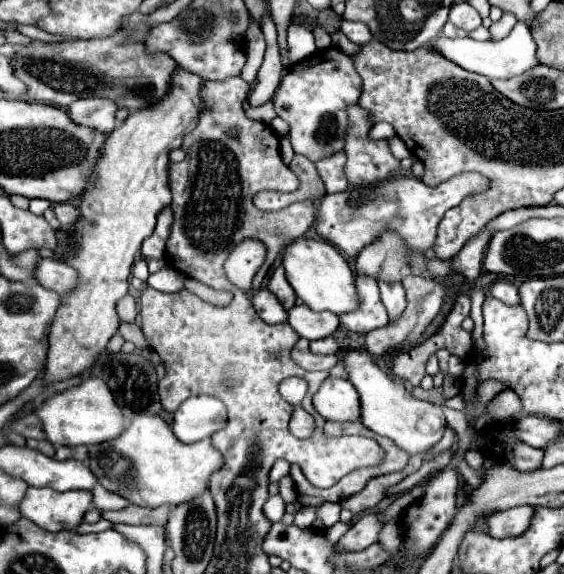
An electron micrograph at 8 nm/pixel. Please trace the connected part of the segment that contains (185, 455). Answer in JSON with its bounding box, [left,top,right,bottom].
[87,414,223,508]

